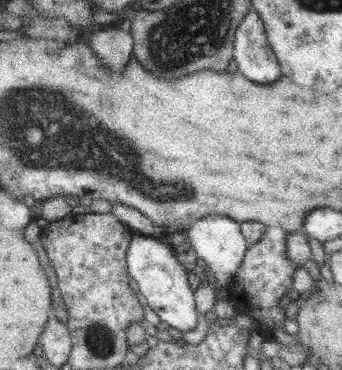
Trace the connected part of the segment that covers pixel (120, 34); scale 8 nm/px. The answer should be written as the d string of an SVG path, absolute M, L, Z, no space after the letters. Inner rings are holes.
M107 25L94 31L88 39L88 47L110 72L118 74L133 55L133 40L120 27Z

